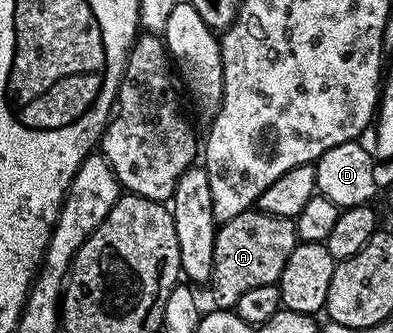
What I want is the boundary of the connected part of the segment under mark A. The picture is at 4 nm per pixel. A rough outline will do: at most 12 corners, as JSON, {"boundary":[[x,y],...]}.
{"boundary":[[259,208],[216,232],[215,305],[279,283],[293,219]]}

